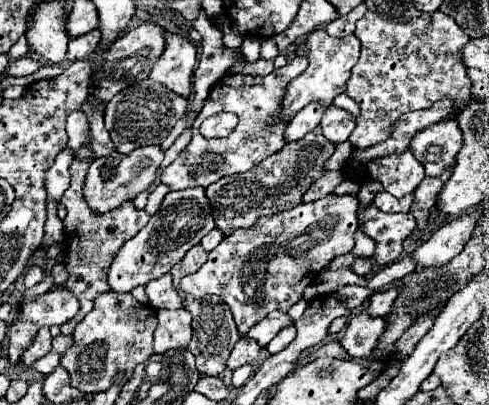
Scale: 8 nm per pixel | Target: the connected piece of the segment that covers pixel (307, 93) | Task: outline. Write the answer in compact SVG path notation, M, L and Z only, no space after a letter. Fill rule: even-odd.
M324 29L312 31L308 35L308 39L304 41L304 49L306 49L306 57L308 57L310 65L302 75L298 75L294 81L288 83L286 95L280 105L282 107L280 121L290 121L308 103L324 103L326 107L330 107L334 97L346 91L346 83L350 79L352 67L356 65L356 61L360 57L360 41L356 35L338 39L338 37L330 37Z

